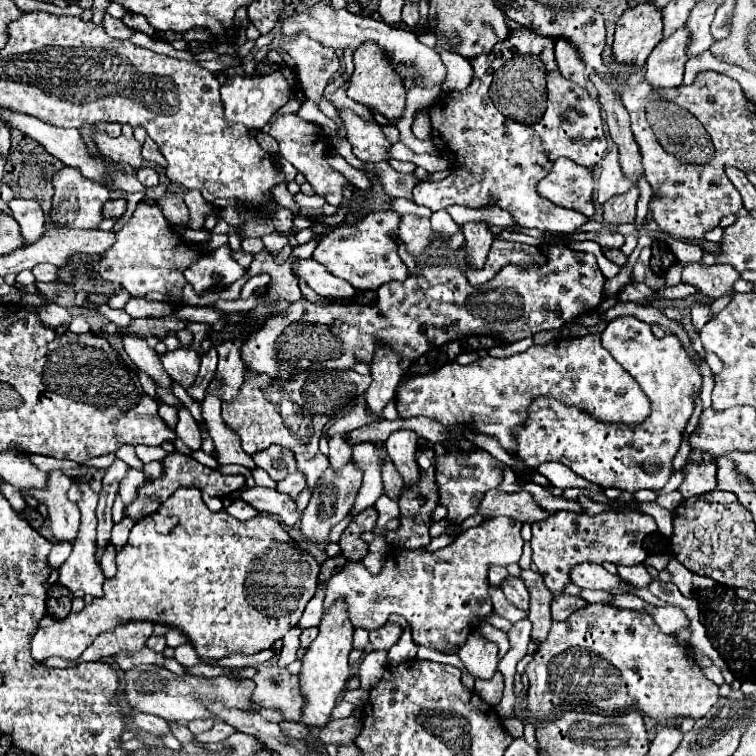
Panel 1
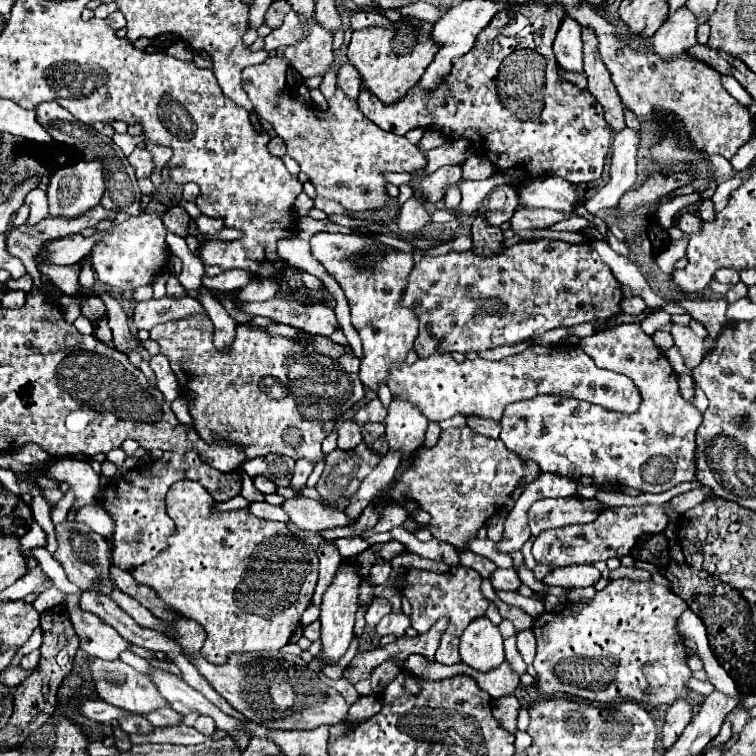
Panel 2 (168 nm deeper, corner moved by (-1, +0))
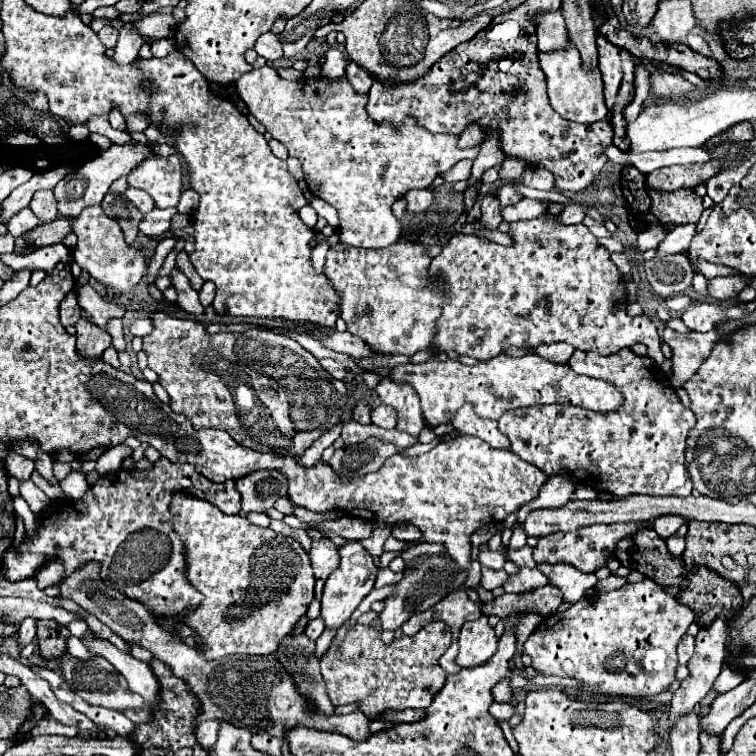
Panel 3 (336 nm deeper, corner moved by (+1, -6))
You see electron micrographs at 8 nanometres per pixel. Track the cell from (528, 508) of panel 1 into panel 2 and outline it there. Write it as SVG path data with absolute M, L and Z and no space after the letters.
M559 497L559 499L539 499L529 507L529 527L531 535L539 535L541 531L575 525L575 523L591 523L597 519L599 511L605 509L597 499L575 499L575 497Z

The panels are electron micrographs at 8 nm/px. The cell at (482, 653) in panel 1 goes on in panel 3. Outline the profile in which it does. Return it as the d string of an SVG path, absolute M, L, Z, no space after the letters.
M485 615L463 625L459 637L457 665L461 667L483 665L493 657L495 651L497 651L497 635Z

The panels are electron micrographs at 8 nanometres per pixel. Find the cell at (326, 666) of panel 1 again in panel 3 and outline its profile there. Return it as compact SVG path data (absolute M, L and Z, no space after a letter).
M347 541L345 545L341 545L339 555L341 555L341 563L327 577L323 599L321 599L321 617L329 629L339 629L351 617L351 613L363 601L363 597L371 593L377 577L377 567L373 563L373 557L363 549L359 541Z

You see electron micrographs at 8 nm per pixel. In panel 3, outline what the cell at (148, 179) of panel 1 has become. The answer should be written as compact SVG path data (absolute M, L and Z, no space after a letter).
M127 189L125 191L125 199L133 205L133 207L137 207L141 213L149 213L155 205L153 205L153 199L145 193L145 191L139 191L139 189Z

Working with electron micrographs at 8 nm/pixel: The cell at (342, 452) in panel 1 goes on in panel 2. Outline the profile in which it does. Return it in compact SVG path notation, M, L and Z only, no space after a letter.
M347 419L343 421L343 425L337 429L337 447L343 451L351 451L355 449L363 439L361 439L361 427L355 425L355 421Z

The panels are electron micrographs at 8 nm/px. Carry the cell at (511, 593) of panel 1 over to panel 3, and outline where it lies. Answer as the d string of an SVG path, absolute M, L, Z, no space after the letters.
M483 567L483 569L481 569L481 585L483 585L485 589L489 589L489 591L495 589L495 587L501 587L507 577L509 577L509 575L507 575L503 569L499 569L499 571L489 569L489 567Z

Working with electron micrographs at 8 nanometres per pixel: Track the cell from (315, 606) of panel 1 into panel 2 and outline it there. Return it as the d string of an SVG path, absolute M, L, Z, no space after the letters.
M327 541L325 545L321 545L317 555L319 555L319 581L317 581L317 587L313 593L313 601L311 601L311 605L315 605L315 607L321 605L321 597L327 591L327 587L333 583L335 573L343 561L343 557L335 549L333 541Z

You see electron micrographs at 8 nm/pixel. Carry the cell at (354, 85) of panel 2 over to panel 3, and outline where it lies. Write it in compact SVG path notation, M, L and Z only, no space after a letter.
M353 61L347 65L347 77L349 77L349 83L353 85L353 89L357 89L357 93L369 93L371 85L375 81L375 77L367 69L361 69Z

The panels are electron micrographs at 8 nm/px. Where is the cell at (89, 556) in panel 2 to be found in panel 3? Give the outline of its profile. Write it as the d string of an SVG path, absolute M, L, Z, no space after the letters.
M85 565L85 569L77 569L73 577L61 583L61 595L75 601L97 619L101 619L121 639L149 649L153 657L167 663L173 669L173 673L185 679L191 685L193 693L199 697L203 707L203 719L219 719L235 727L249 729L251 733L265 731L277 737L283 737L285 727L293 725L307 725L319 731L339 733L353 741L365 741L371 735L369 719L361 711L331 717L309 713L309 707L303 705L303 697L297 693L297 689L293 689L293 679L289 677L289 673L285 673L275 655L221 657L215 661L205 661L197 653L197 649L187 647L179 637L163 633L163 629L153 621L153 617L149 617L143 605L137 605L135 601L129 601L129 597L121 597L121 593L109 589L109 585L105 585L97 577L97 565Z

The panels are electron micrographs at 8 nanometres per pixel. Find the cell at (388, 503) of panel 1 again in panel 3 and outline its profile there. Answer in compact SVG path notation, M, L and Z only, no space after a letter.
M487 549L487 551L481 551L481 553L479 553L479 563L485 565L485 567L489 567L489 569L503 569L503 565L505 565L505 555L499 553L499 551Z

